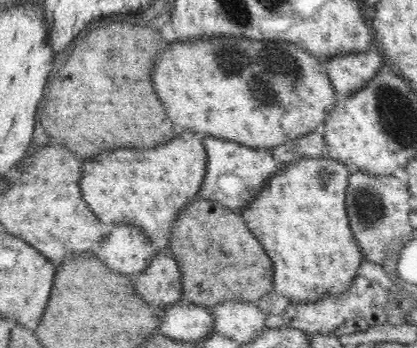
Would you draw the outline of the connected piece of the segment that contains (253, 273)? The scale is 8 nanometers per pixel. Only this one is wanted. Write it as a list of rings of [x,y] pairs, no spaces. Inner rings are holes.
[[[196,198],[182,208],[170,229],[169,253],[177,260],[182,276],[181,297],[188,302],[212,310],[215,304],[226,300],[248,301],[256,304],[264,294],[274,290],[273,262],[262,243],[250,232],[242,216],[213,200]]]

